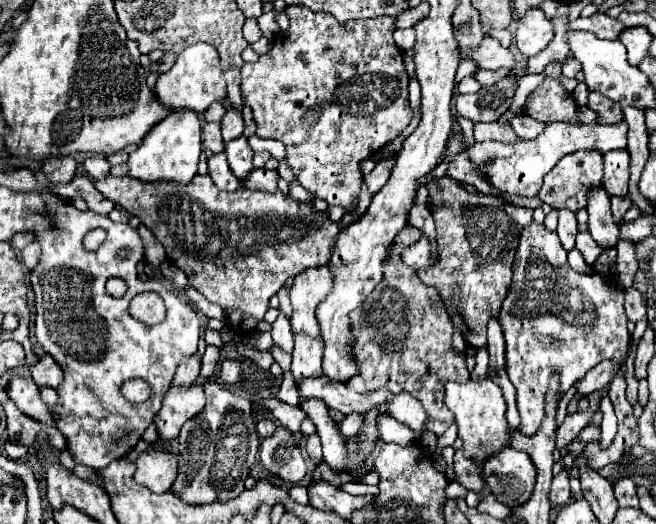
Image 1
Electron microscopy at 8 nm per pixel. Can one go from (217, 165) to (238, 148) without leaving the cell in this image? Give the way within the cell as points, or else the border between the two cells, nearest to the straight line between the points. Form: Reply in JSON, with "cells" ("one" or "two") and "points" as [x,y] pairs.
{"cells":"two","points":[[225,152],[230,170],[241,181]]}

